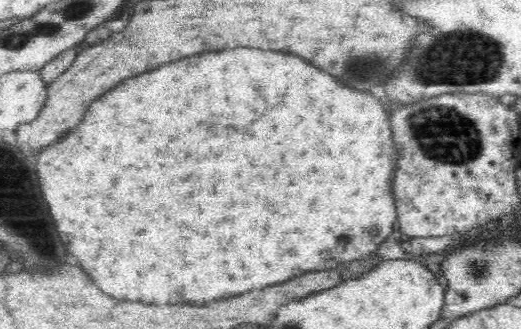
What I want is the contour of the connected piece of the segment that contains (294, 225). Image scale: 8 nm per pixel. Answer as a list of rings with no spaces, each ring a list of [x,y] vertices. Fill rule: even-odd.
[[[233,48],[233,50],[221,50],[221,52],[203,52],[199,56],[189,56],[183,60],[177,60],[173,64],[165,64],[161,68],[157,68],[155,72],[147,72],[143,76],[135,76],[131,80],[125,80],[113,88],[111,92],[107,92],[100,96],[91,104],[91,108],[87,108],[87,116],[83,118],[81,126],[71,132],[71,136],[67,136],[67,140],[63,140],[63,144],[59,144],[59,148],[51,148],[51,152],[43,152],[43,156],[39,158],[39,184],[41,184],[41,192],[43,198],[49,204],[51,216],[57,224],[57,232],[61,236],[61,240],[67,244],[69,259],[73,259],[75,263],[81,264],[81,268],[85,270],[85,274],[95,282],[105,294],[113,296],[116,299],[125,299],[128,301],[141,301],[144,303],[161,304],[171,303],[179,304],[179,302],[193,302],[193,304],[207,303],[221,299],[221,296],[230,297],[231,294],[241,294],[241,292],[249,292],[253,288],[263,288],[263,286],[271,286],[271,284],[279,284],[285,280],[291,280],[295,276],[307,274],[307,272],[325,272],[325,270],[336,270],[342,264],[347,262],[355,262],[355,260],[367,259],[370,254],[375,253],[379,246],[385,242],[386,238],[392,236],[393,226],[398,220],[397,214],[397,197],[393,192],[394,181],[400,170],[399,160],[402,159],[402,150],[397,148],[391,127],[391,110],[379,100],[375,98],[369,90],[357,90],[351,88],[347,84],[343,84],[337,76],[329,74],[327,70],[321,70],[317,66],[313,66],[311,62],[307,62],[301,56],[295,54],[283,54],[283,52],[263,52],[263,50],[255,50],[255,48]]]

